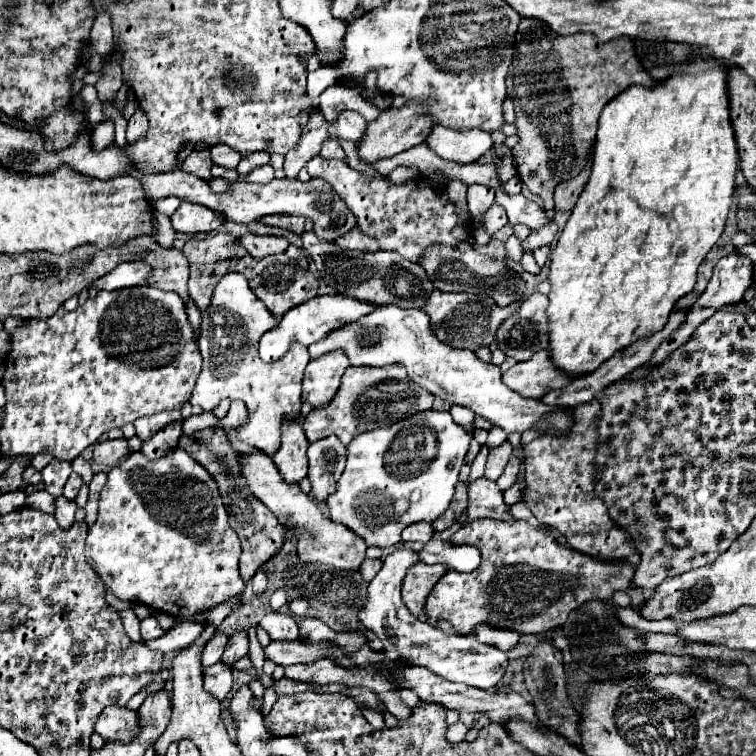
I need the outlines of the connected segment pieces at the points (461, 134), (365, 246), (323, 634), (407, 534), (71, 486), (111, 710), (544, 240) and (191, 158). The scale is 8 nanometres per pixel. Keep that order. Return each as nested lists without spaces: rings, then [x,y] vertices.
[[[434,127],[426,143],[442,159],[459,164],[476,162],[492,147],[490,133],[480,131],[480,129],[456,131],[456,129],[446,129],[446,127]]]
[[[360,229],[346,233],[346,237],[340,237],[336,245],[342,249],[356,249],[356,251],[378,251],[378,241],[374,241],[372,237],[366,237]]]
[[[306,617],[298,621],[298,627],[300,627],[300,639],[306,643],[324,641],[332,635],[332,629],[328,629],[322,621],[310,621]]]
[[[424,521],[420,523],[414,523],[414,525],[408,525],[402,533],[402,541],[418,541],[418,543],[428,543],[432,539],[434,531],[432,531],[432,525],[426,525]]]
[[[72,473],[66,487],[64,487],[64,497],[74,501],[78,497],[78,491],[80,491],[80,485],[82,485],[82,477],[78,473]]]
[[[106,707],[96,721],[96,733],[102,735],[106,741],[130,743],[140,733],[138,713],[126,707]]]
[[[550,221],[548,225],[544,225],[542,229],[532,231],[528,235],[528,239],[524,241],[524,251],[534,251],[534,249],[538,249],[542,245],[550,245],[554,241],[554,237],[556,237],[556,231],[558,231],[558,227],[556,227],[554,221]]]
[[[196,149],[182,163],[182,171],[192,173],[192,175],[204,179],[204,181],[210,181],[212,179],[210,169],[212,169],[212,159],[210,159],[210,151],[208,149]]]

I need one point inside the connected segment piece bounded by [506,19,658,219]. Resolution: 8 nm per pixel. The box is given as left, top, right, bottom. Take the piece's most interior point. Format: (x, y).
(559, 86)

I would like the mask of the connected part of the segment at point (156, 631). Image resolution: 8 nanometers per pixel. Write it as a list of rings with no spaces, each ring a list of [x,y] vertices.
[[[146,617],[140,621],[140,633],[142,633],[142,641],[150,641],[150,639],[162,637],[164,629],[160,629],[160,625],[154,617]]]

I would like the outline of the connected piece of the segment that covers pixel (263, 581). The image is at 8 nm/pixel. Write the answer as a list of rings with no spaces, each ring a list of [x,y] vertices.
[[[258,571],[258,573],[252,577],[252,589],[254,589],[254,595],[260,597],[260,595],[266,591],[266,585],[268,585],[266,573],[264,573],[264,571]]]

